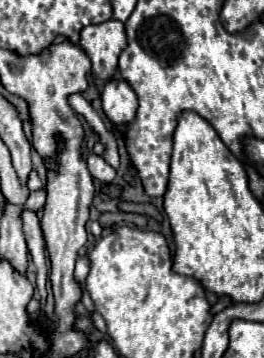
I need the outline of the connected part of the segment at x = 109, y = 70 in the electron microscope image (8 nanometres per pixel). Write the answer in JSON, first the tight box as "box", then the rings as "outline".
{"box":[81,20,127,80],"outline":[[[107,20],[97,26],[87,26],[81,32],[81,48],[91,60],[93,76],[111,80],[117,72],[117,60],[127,46],[125,26],[119,20]]]}

